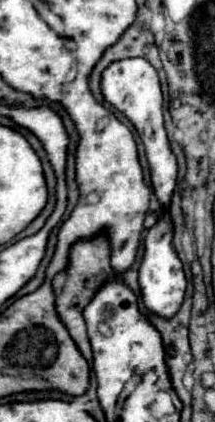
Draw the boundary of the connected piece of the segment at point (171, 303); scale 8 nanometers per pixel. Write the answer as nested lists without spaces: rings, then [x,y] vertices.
[[[152,227],[148,233],[146,233],[146,241],[144,241],[144,259],[142,259],[142,265],[140,265],[140,289],[142,289],[142,301],[144,305],[158,313],[160,317],[172,317],[182,301],[184,301],[184,293],[186,293],[186,275],[184,275],[184,269],[182,269],[182,261],[178,259],[178,253],[172,245],[172,231],[160,235],[160,231],[156,227]]]

